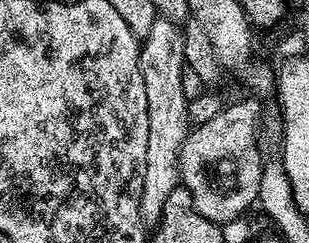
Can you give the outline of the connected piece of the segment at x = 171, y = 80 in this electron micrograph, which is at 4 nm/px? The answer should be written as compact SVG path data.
M159 17L152 23L149 33L142 39L138 52L138 66L140 75L144 76L144 91L148 106L148 144L147 158L145 160L144 183L141 187L140 213L141 219L148 227L157 225L163 215L165 200L172 191L179 186L181 177L178 169L180 147L187 137L190 124L187 119L187 96L184 95L183 71L183 35L181 26L174 21Z

